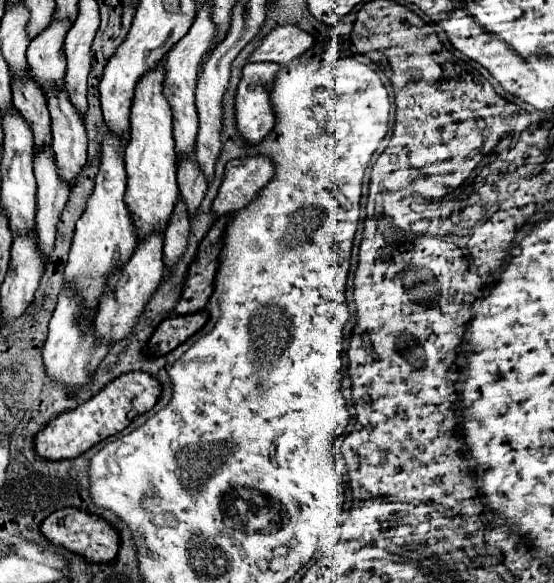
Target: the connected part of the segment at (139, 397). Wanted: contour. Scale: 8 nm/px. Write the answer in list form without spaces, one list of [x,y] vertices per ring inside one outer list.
[[[143,371],[125,373],[123,377],[117,377],[115,381],[111,381],[103,391],[99,391],[87,403],[59,415],[55,421],[49,421],[49,425],[41,433],[37,433],[35,449],[41,457],[47,457],[51,461],[79,457],[81,453],[91,449],[95,443],[115,433],[121,433],[137,415],[151,411],[159,395],[161,395],[161,383],[157,377]]]

